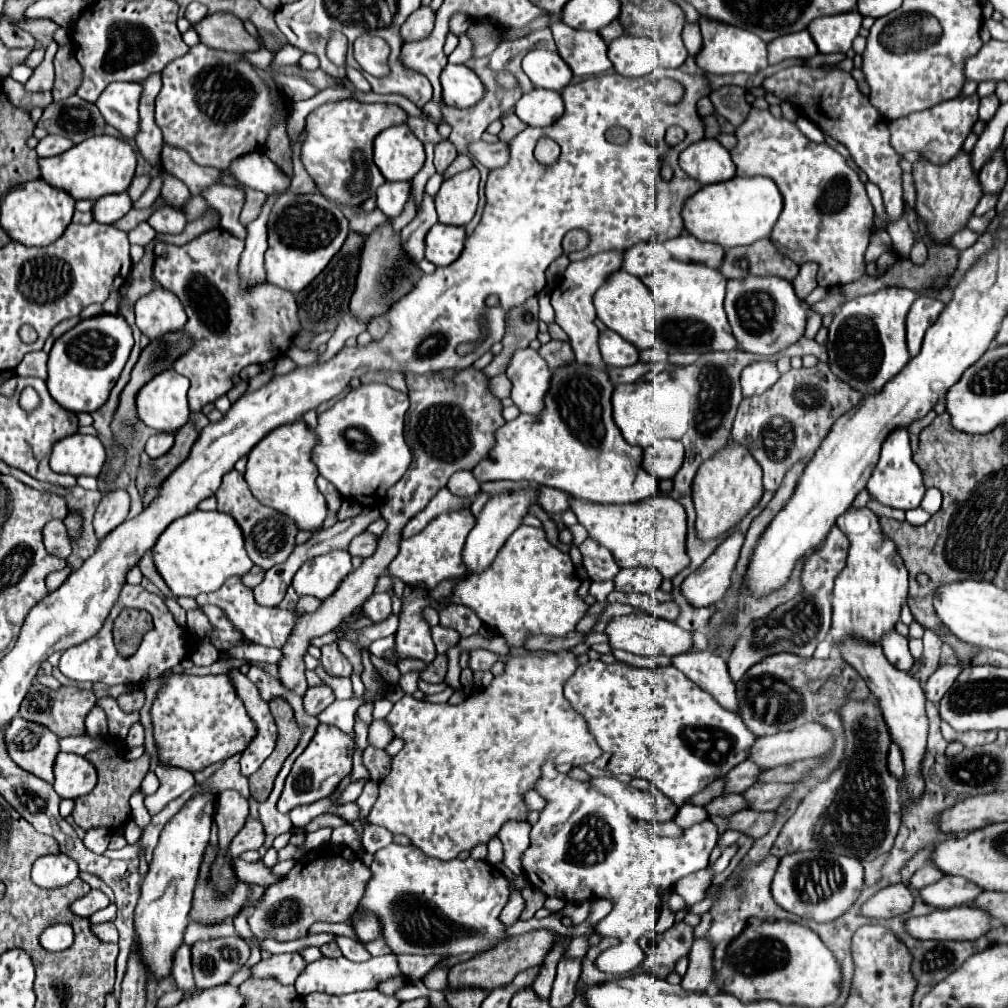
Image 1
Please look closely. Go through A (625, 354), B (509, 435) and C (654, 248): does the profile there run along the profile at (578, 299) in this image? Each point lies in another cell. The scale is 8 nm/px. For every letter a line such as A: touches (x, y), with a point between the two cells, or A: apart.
A: touches (600, 351)
B: touches (591, 365)
C: touches (622, 260)

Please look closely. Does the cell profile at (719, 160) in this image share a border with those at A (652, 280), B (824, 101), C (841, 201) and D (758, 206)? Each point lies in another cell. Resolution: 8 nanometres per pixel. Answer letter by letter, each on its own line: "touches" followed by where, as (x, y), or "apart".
A: apart
B: apart
C: touches (733, 163)
D: touches (719, 182)

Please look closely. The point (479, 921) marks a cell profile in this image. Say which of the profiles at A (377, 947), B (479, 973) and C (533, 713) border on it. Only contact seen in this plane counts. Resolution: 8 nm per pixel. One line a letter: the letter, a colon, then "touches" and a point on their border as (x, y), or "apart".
A: touches (387, 944)
B: touches (491, 948)
C: touches (431, 856)

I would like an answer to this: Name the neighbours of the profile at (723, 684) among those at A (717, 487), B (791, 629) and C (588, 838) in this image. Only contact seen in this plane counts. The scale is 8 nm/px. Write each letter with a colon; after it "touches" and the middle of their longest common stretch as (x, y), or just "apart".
A: apart
B: touches (729, 674)
C: apart

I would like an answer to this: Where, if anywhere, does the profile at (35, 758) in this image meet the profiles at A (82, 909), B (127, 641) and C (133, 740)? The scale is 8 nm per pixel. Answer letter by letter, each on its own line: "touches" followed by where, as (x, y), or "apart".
A: apart
B: apart
C: apart

